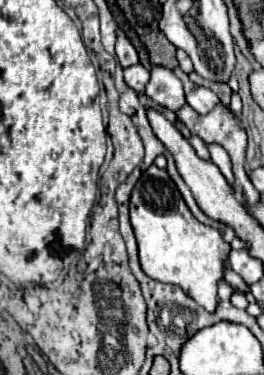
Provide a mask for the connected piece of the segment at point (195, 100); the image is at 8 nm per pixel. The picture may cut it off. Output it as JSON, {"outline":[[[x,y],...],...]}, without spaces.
{"outline":[[[198,87],[198,89],[194,89],[192,93],[188,93],[188,95],[186,95],[186,101],[188,101],[188,105],[190,105],[196,113],[200,113],[200,115],[210,113],[210,111],[220,103],[218,95],[216,95],[212,89],[206,89],[206,87]]]}

